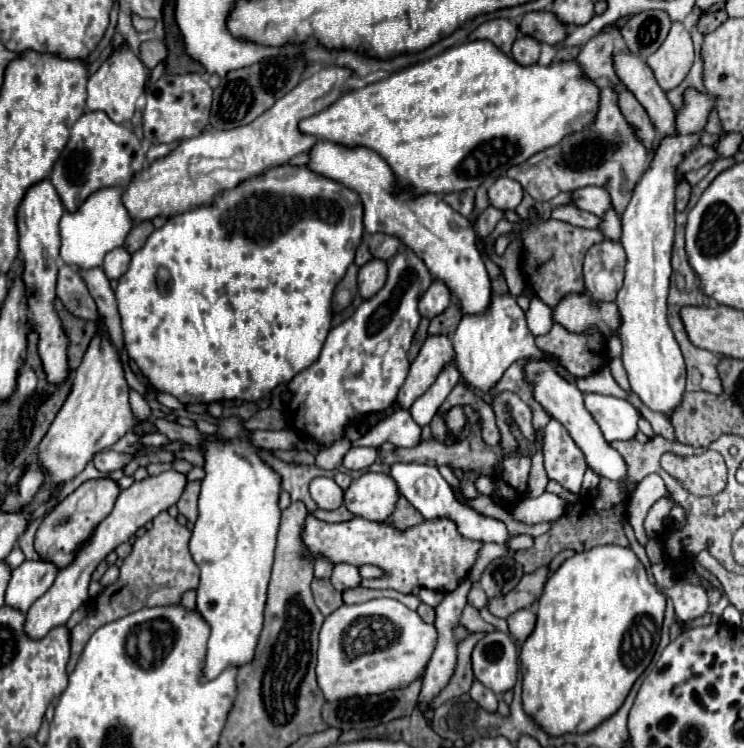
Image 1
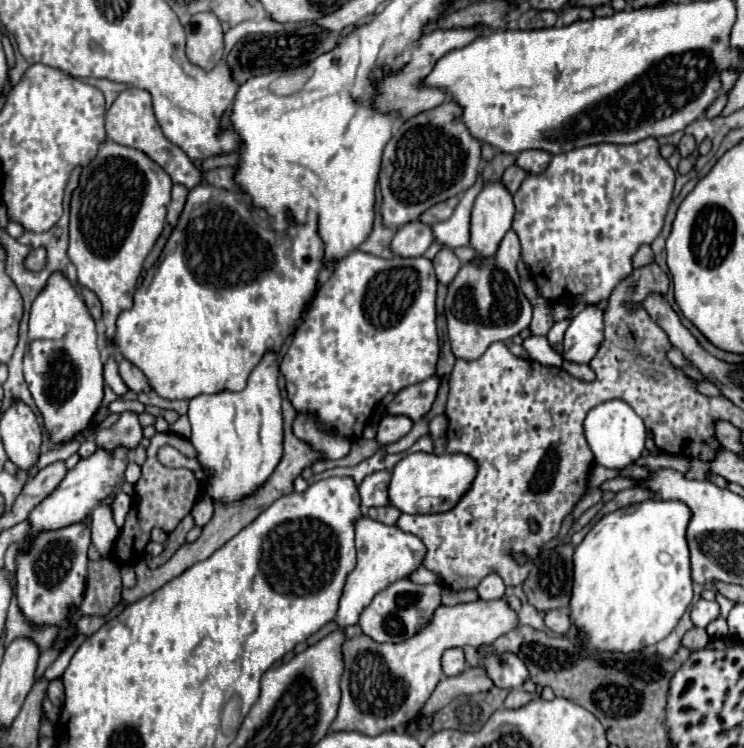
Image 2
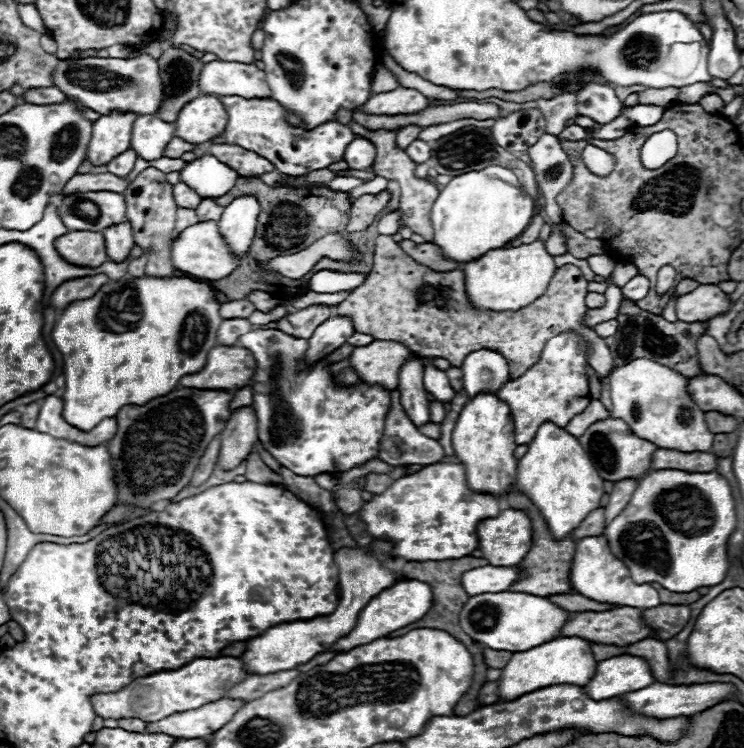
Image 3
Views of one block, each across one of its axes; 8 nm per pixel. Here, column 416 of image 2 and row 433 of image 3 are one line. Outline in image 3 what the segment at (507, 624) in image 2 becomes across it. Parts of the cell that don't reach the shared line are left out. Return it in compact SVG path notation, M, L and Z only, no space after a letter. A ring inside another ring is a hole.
M632 360L610 376L612 418L624 420L630 430L658 448L680 448L680 452L708 452L714 434L704 422L704 412L686 396L686 378L652 360Z

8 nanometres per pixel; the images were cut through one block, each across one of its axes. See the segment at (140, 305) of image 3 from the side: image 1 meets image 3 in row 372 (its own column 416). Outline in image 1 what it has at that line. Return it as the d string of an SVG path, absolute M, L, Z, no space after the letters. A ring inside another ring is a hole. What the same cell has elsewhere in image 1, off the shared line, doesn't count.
M472 40L472 42L452 46L444 54L434 56L434 58L426 60L424 64L410 66L406 70L392 74L386 80L380 80L380 82L368 84L360 90L352 90L352 92L344 94L336 104L332 104L324 112L302 120L300 130L304 134L312 134L312 136L324 138L324 140L336 140L340 144L364 144L364 148L372 148L376 154L386 158L388 166L396 172L396 176L404 176L404 180L408 180L408 184L416 184L416 188L420 188L420 192L448 194L448 192L460 192L460 190L468 190L468 188L476 190L480 184L492 184L496 178L504 176L508 168L522 164L524 160L528 160L536 152L542 152L550 146L556 146L564 136L578 132L584 126L592 124L594 118L596 118L596 112L598 112L598 102L600 102L598 84L584 74L582 66L576 60L560 60L560 62L552 62L548 66L542 66L538 62L530 64L530 66L522 66L514 58L510 58L508 54L498 50L490 40Z

